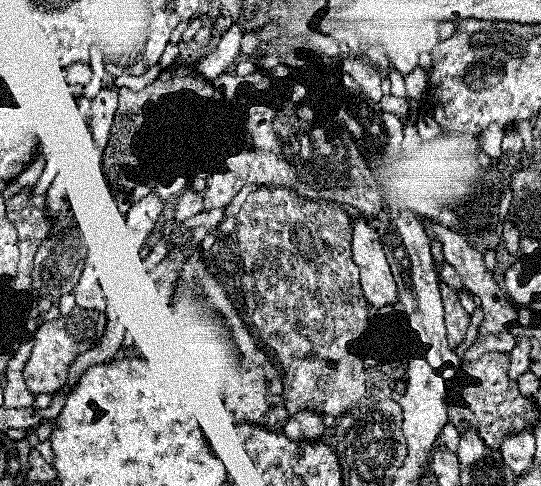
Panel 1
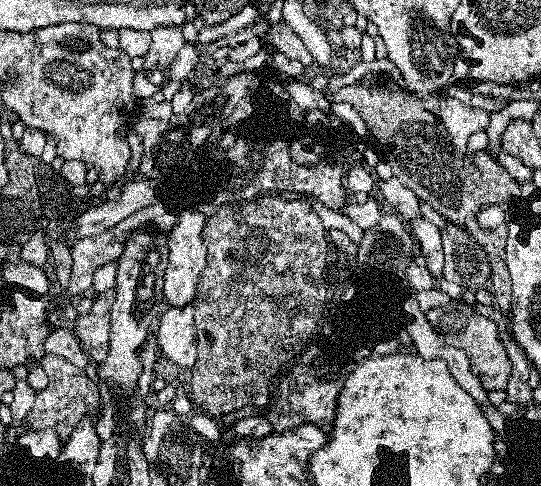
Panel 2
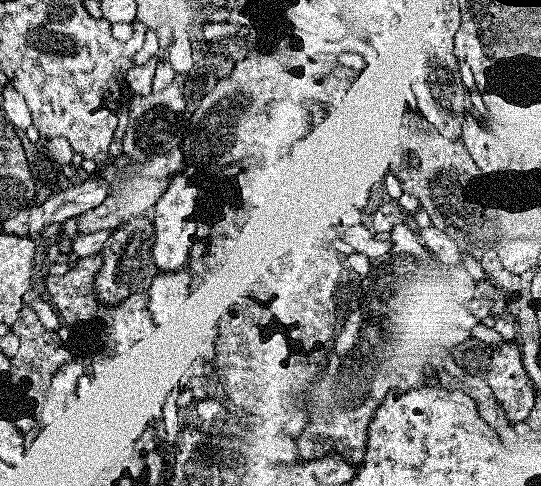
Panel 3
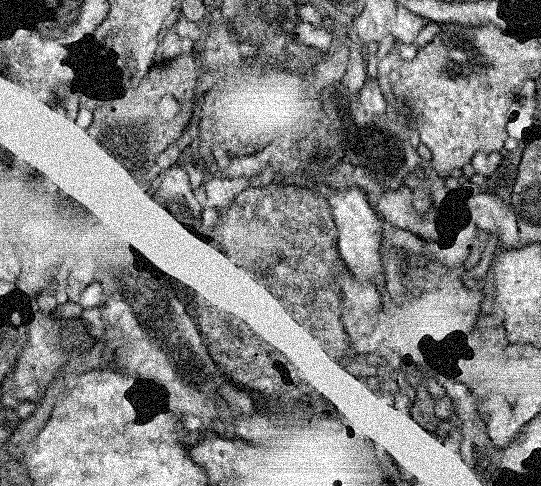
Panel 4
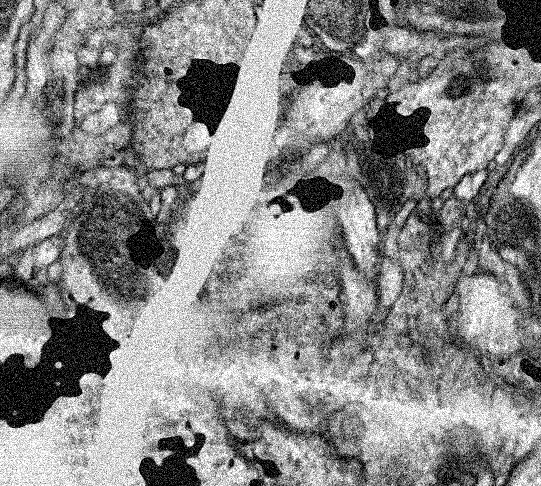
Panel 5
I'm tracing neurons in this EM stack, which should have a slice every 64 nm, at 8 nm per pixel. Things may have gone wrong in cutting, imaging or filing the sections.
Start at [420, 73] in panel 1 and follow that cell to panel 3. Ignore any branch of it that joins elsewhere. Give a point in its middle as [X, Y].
[151, 47]

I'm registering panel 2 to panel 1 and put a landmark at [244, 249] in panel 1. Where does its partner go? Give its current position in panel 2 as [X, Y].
[318, 261]

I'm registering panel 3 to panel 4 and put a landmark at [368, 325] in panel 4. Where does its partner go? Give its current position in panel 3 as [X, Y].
[167, 308]

